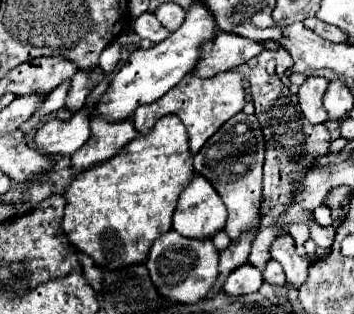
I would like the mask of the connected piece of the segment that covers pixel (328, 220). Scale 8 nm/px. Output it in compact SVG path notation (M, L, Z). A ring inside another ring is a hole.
M321 205L321 207L317 207L317 209L315 209L315 219L317 219L317 223L319 223L321 227L331 227L331 225L333 225L331 209L329 209L329 207L325 207L325 205Z

